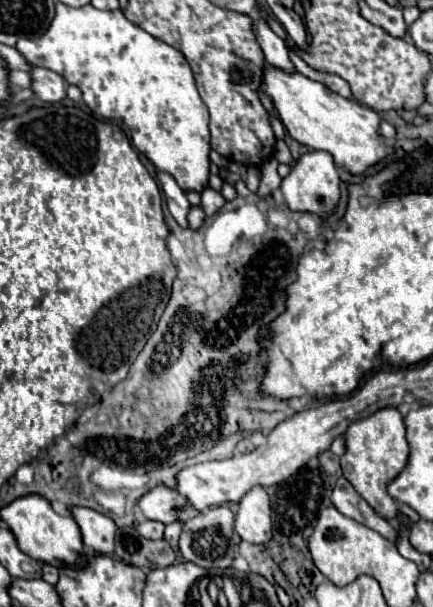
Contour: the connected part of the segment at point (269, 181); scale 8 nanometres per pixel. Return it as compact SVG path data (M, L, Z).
M275 157L263 161L263 165L261 165L261 185L259 185L259 191L257 191L259 197L269 197L271 191L275 191L279 187L281 177L277 173L277 165L279 165L279 161Z

